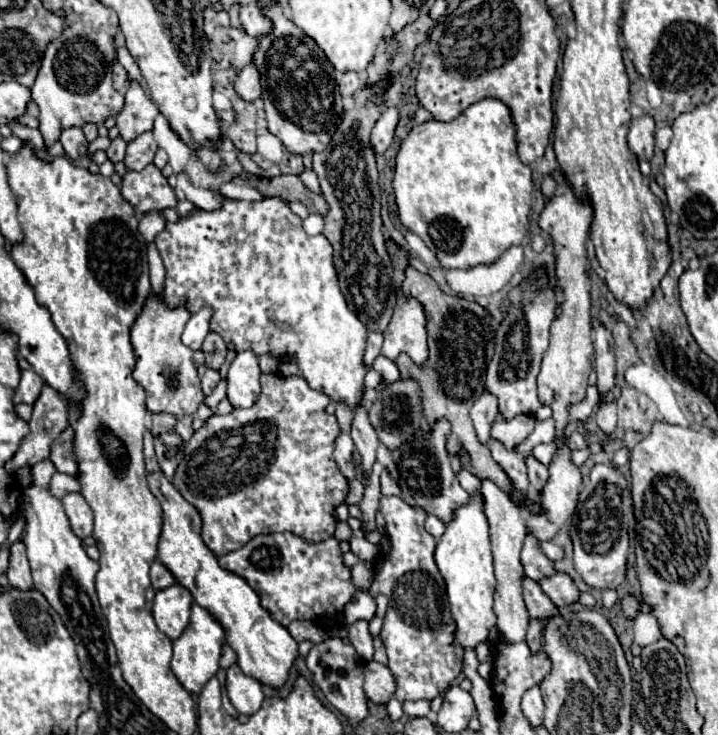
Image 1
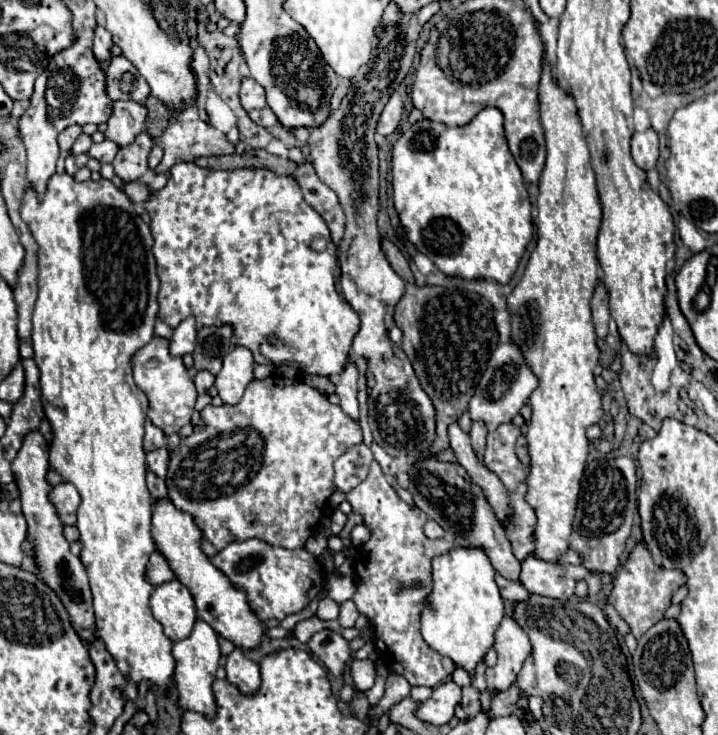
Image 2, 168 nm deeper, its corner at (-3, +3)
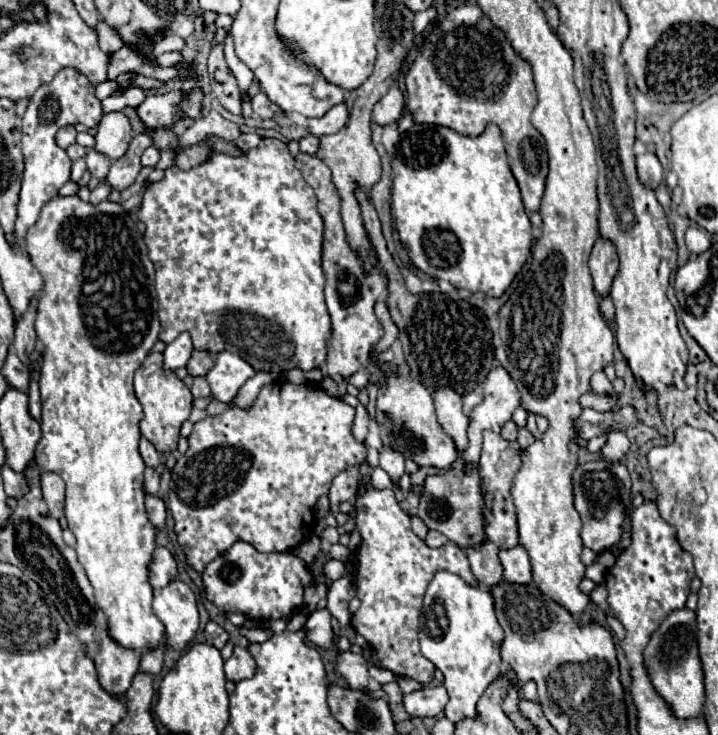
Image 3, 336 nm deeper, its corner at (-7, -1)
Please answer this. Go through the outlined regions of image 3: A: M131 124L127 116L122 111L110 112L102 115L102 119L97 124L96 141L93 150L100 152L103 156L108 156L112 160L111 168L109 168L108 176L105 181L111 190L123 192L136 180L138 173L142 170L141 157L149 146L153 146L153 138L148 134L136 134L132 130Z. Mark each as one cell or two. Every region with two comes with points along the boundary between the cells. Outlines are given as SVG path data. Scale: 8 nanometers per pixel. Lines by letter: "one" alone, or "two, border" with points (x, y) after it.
A: two, border (135, 135), (131, 138), (122, 155), (112, 161)

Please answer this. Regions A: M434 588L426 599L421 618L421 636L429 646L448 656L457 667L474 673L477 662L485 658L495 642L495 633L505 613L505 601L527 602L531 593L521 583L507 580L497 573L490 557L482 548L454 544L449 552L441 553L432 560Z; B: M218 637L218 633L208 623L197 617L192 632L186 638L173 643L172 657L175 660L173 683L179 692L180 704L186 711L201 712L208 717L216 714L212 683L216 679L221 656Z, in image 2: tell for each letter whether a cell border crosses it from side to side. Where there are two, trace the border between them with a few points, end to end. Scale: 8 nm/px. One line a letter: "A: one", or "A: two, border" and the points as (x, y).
A: two, border (497, 573), (494, 576), (495, 584), (499, 594), (505, 600)
B: one

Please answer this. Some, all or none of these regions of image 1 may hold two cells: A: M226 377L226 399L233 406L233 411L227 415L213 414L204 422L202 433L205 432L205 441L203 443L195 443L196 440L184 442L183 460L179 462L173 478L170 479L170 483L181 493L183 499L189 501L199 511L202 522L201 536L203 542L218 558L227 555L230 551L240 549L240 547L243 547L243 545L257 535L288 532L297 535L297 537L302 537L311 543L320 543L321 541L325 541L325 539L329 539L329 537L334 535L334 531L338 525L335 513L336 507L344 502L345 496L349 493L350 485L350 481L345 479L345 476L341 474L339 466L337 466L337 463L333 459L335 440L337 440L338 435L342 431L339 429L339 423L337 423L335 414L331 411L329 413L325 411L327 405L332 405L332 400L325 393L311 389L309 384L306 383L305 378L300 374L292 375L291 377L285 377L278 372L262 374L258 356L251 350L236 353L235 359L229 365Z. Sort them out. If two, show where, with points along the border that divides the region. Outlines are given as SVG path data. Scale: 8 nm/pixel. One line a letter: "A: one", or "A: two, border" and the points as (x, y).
A: two, border (262, 374), (259, 377), (260, 390), (252, 405), (250, 407), (234, 408)

